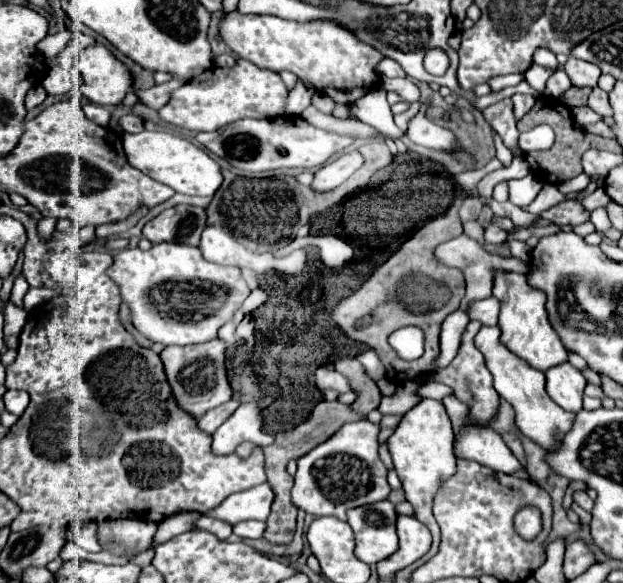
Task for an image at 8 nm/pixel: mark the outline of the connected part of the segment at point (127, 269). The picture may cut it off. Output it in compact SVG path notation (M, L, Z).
M176 243L152 245L148 251L124 249L114 255L114 263L106 273L120 287L122 303L130 307L132 325L146 339L162 345L212 341L218 329L232 321L236 309L250 295L250 287L238 267L216 267L202 259L198 247Z

